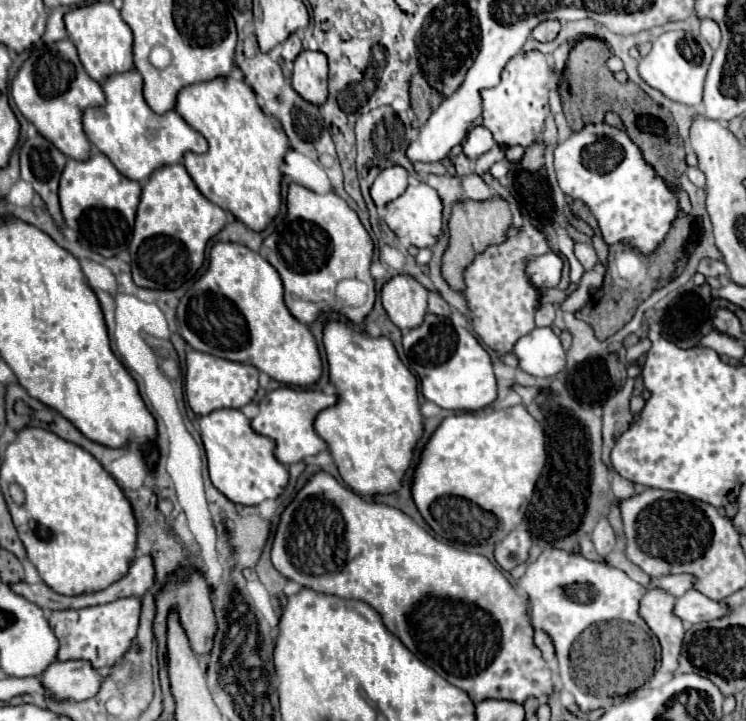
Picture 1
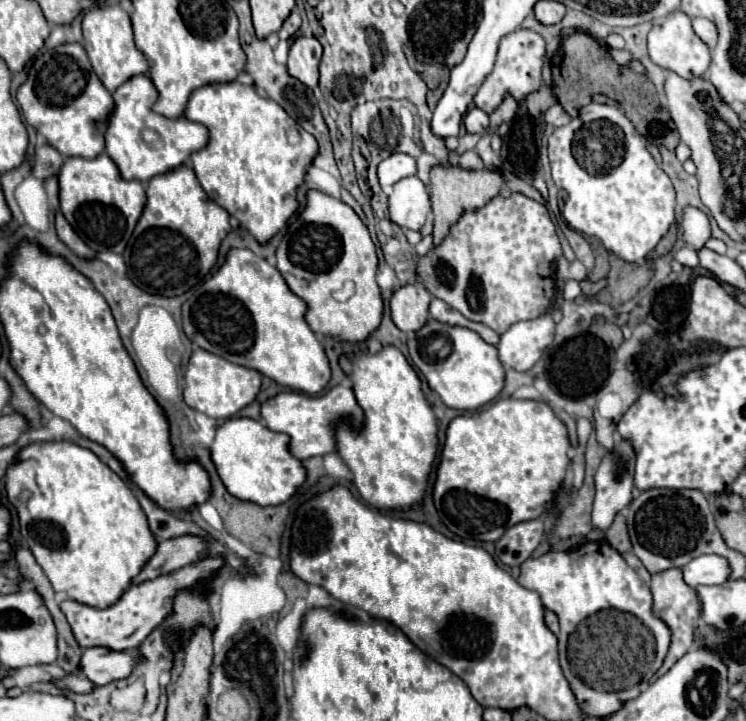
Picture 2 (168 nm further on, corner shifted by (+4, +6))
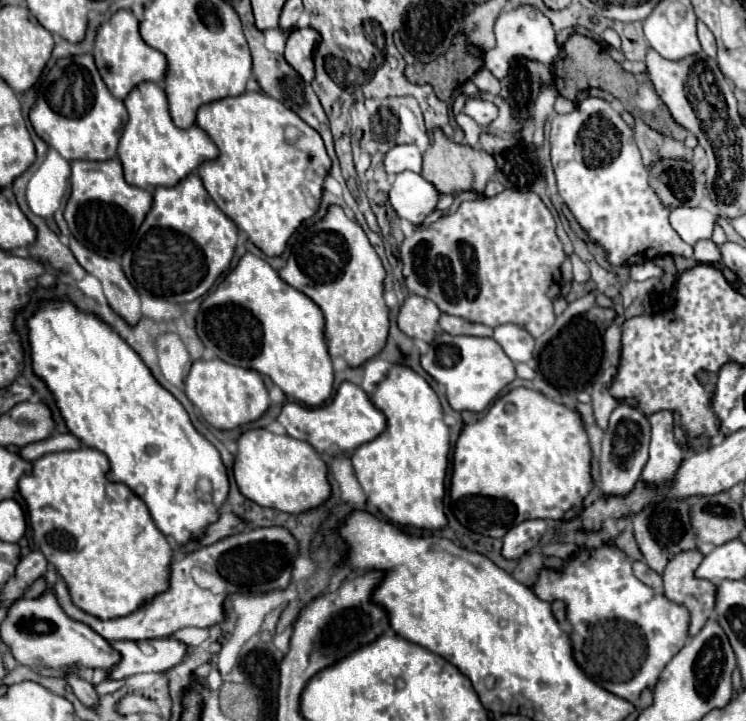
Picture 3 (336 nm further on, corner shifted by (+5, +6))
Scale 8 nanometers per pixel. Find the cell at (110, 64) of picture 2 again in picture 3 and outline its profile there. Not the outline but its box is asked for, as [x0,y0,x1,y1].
[93,11,167,99]

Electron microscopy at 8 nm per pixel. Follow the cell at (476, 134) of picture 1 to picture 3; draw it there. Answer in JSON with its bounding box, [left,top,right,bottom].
[463,99,499,125]

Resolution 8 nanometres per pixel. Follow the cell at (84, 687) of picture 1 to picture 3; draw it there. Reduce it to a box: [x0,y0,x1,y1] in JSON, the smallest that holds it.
[111,639,187,679]

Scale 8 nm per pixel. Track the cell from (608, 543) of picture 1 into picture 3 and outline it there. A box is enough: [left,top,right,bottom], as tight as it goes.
[601,403,651,495]

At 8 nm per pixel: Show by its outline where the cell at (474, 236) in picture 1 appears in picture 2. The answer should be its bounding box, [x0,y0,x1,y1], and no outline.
[430,167,502,245]

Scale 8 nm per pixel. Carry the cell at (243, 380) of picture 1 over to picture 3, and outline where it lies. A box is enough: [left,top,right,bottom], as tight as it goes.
[185,359,271,431]

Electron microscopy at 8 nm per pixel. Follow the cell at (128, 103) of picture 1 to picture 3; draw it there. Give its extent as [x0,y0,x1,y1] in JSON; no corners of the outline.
[119,83,219,191]

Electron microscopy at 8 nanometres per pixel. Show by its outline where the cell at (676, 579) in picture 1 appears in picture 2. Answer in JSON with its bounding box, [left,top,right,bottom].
[682,555,730,587]

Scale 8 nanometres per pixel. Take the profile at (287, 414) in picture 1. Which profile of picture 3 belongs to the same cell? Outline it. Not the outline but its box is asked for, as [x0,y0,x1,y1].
[277,381,387,455]

